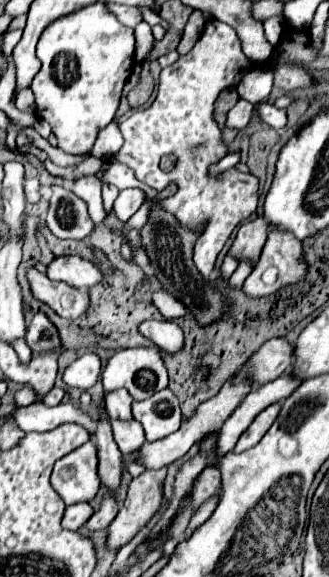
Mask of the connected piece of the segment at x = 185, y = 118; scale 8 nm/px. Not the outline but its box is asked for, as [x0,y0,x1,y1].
[114,18,258,282]

